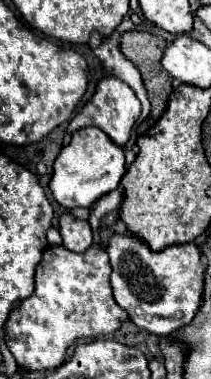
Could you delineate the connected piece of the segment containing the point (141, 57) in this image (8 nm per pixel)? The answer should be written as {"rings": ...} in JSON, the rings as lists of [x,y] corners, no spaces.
{"rings":[[[130,31],[130,33],[122,35],[120,47],[122,47],[122,53],[126,55],[126,59],[130,59],[138,67],[138,71],[144,79],[144,85],[148,89],[148,99],[152,103],[152,113],[138,127],[144,133],[162,117],[162,113],[168,105],[170,91],[172,91],[172,77],[166,75],[164,67],[160,65],[160,59],[166,49],[166,41],[162,37],[156,37],[150,33]]]}

